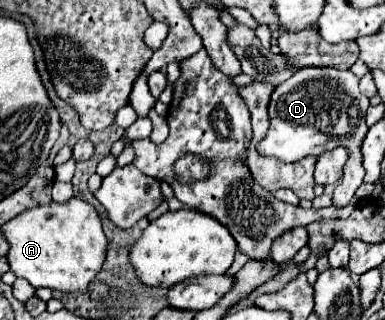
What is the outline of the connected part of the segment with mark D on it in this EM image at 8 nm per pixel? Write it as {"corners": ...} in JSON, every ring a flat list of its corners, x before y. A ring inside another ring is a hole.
{"corners":[[305,67,295,71,285,83,275,87,269,103,271,129,259,143,261,155,271,155,281,161,299,161,315,153,315,145,343,145,349,151,345,163,345,179,333,193,333,205,345,207,357,187,363,183,365,169,361,163,361,143,367,135,365,115,369,99,359,91,359,77,351,71,333,67]]}

